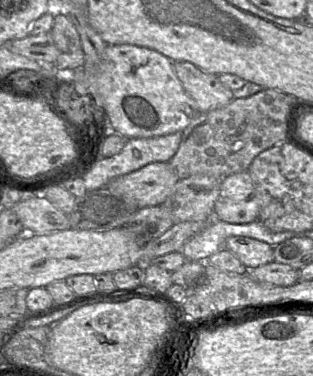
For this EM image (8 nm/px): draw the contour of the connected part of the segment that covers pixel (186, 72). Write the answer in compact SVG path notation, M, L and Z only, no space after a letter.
M173 62L173 69L199 113L223 107L238 99L220 82L218 75L206 73L190 62Z

